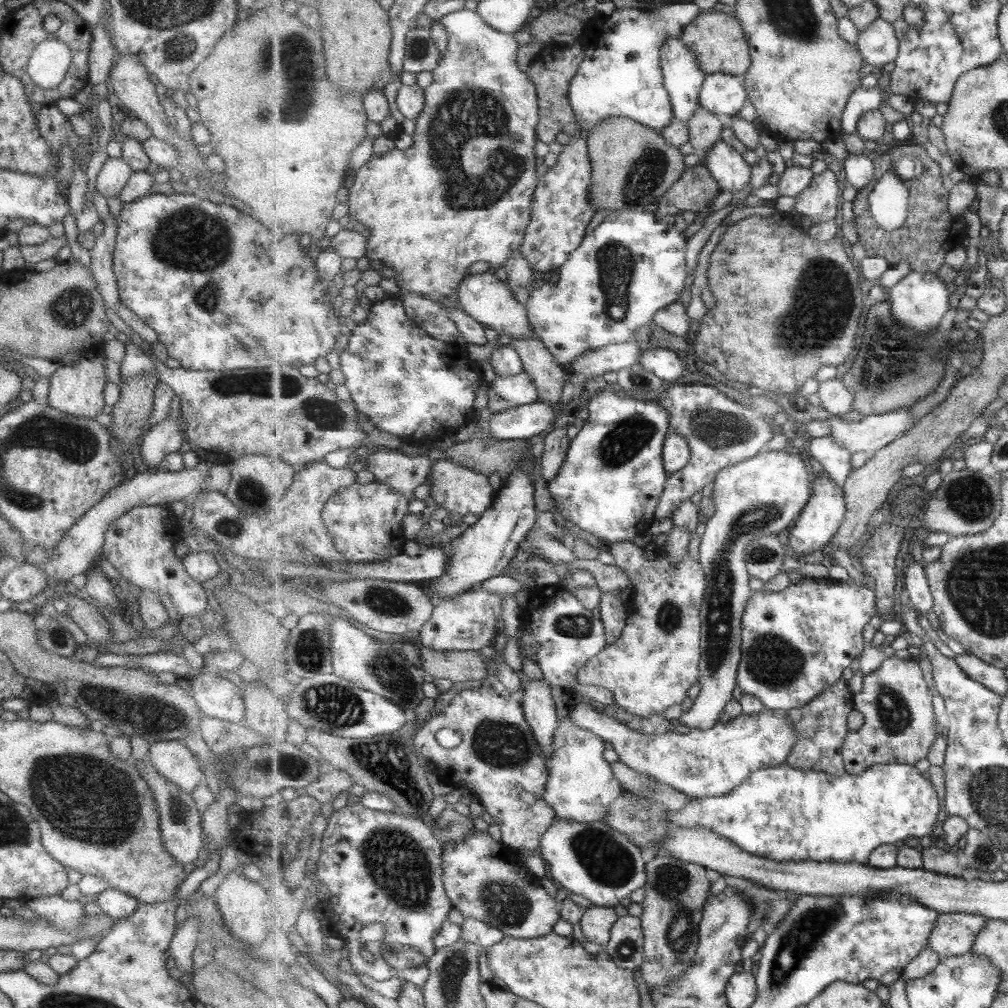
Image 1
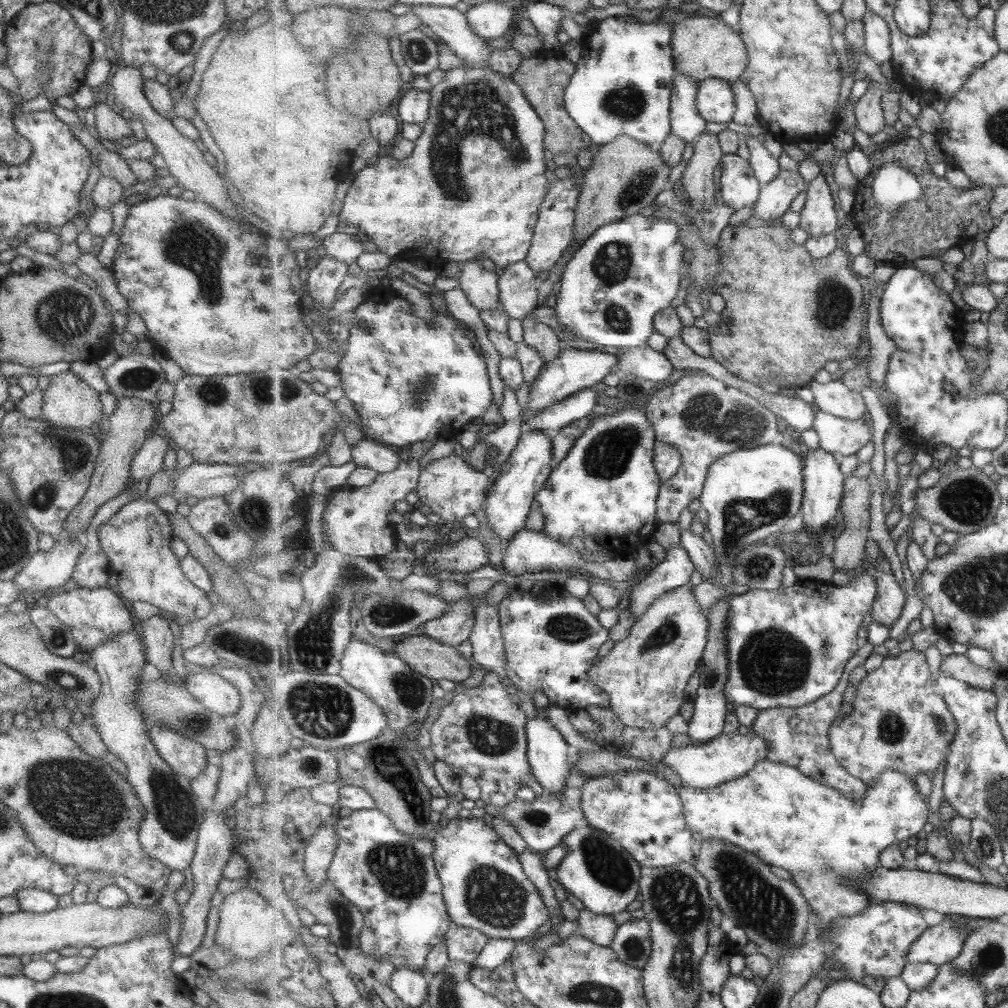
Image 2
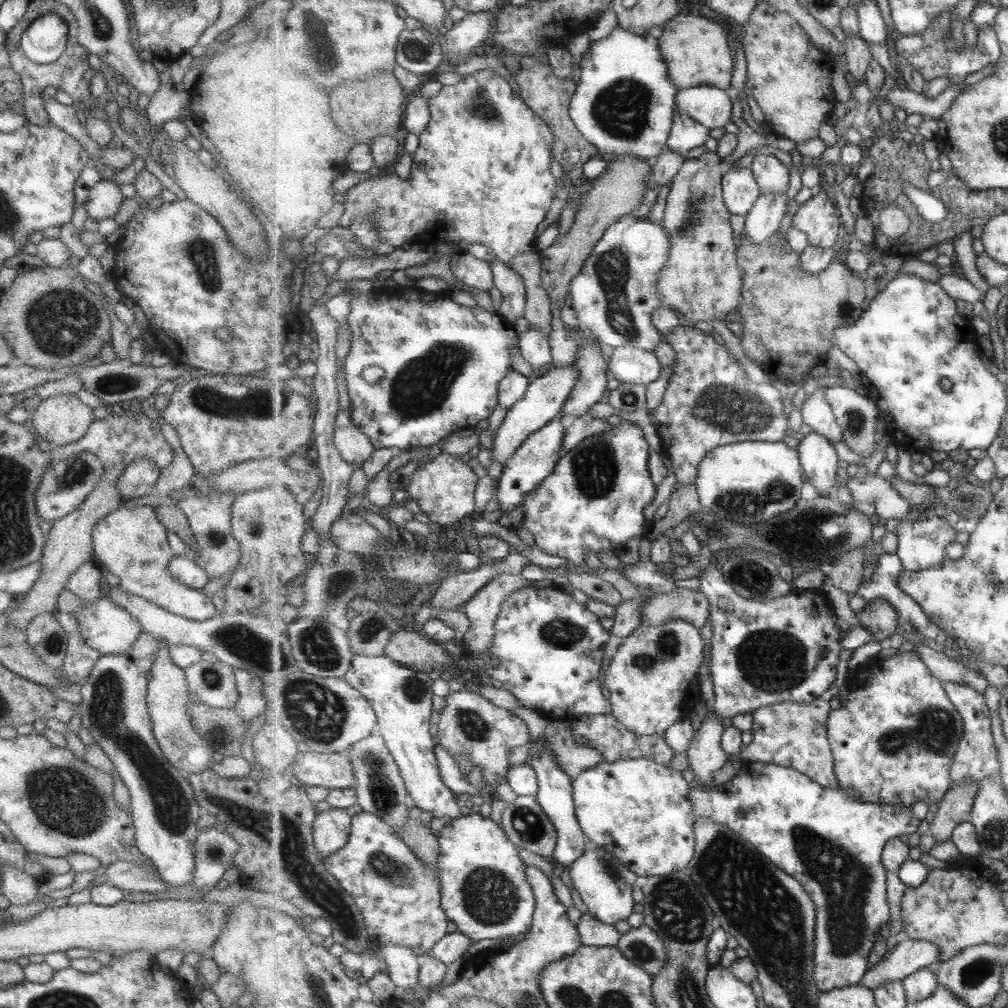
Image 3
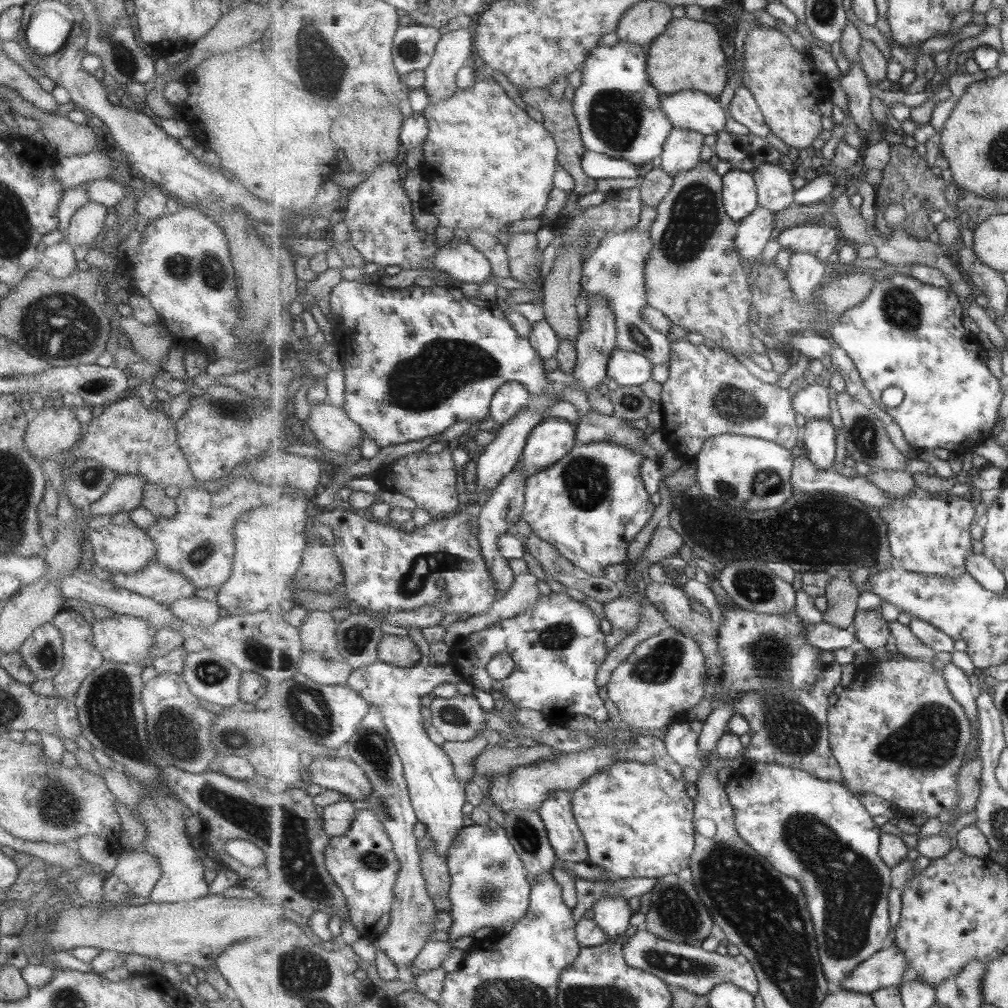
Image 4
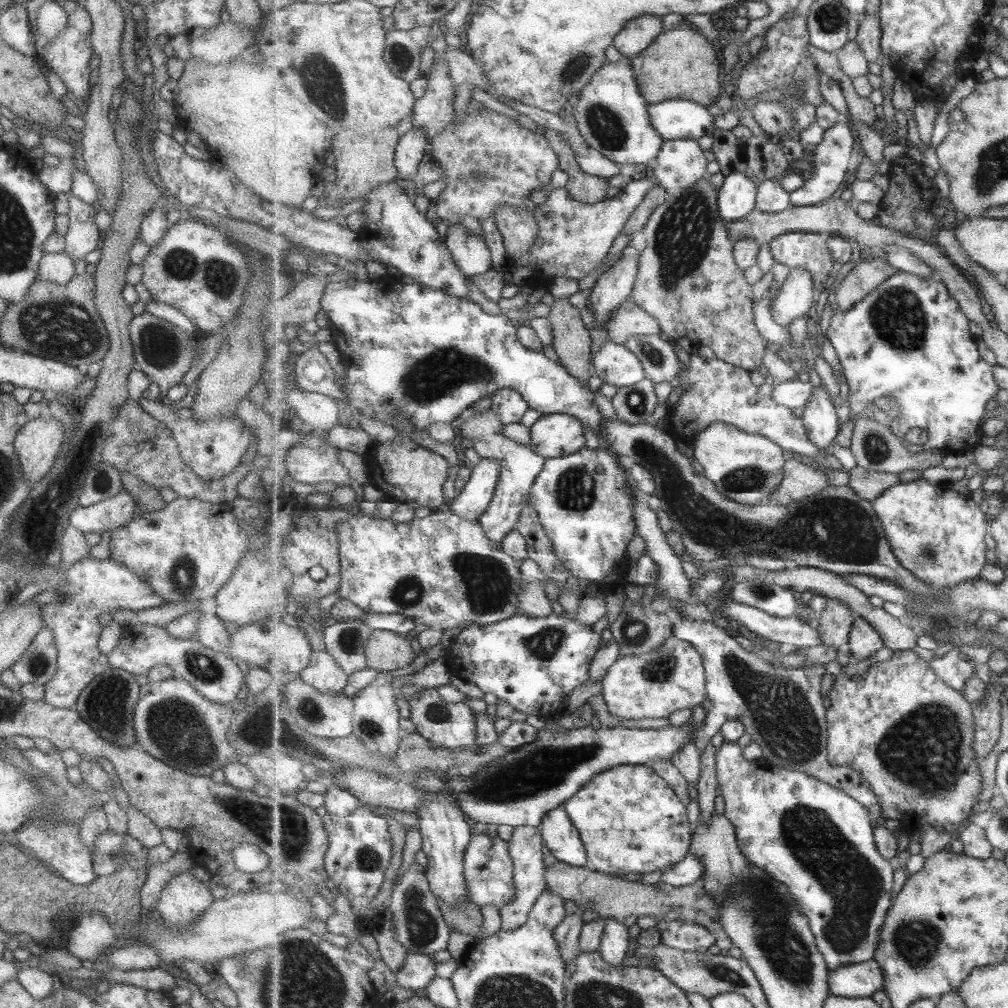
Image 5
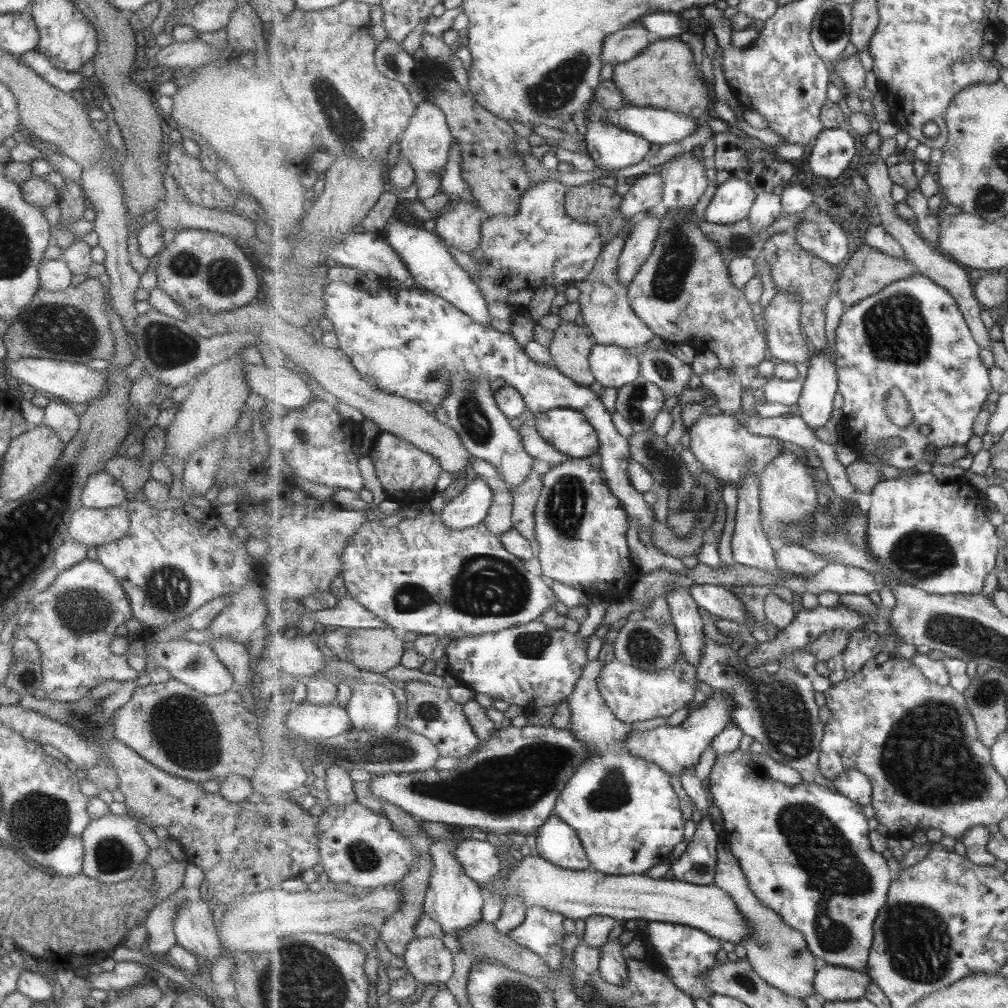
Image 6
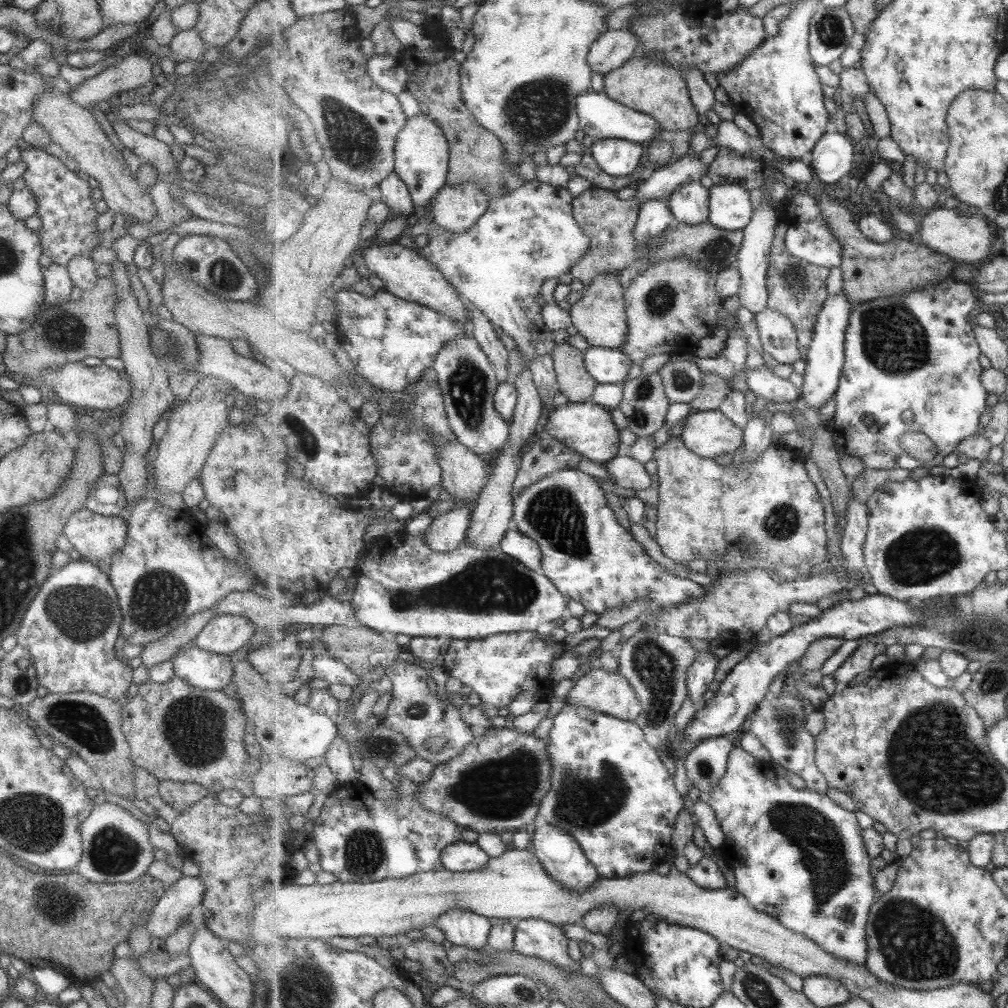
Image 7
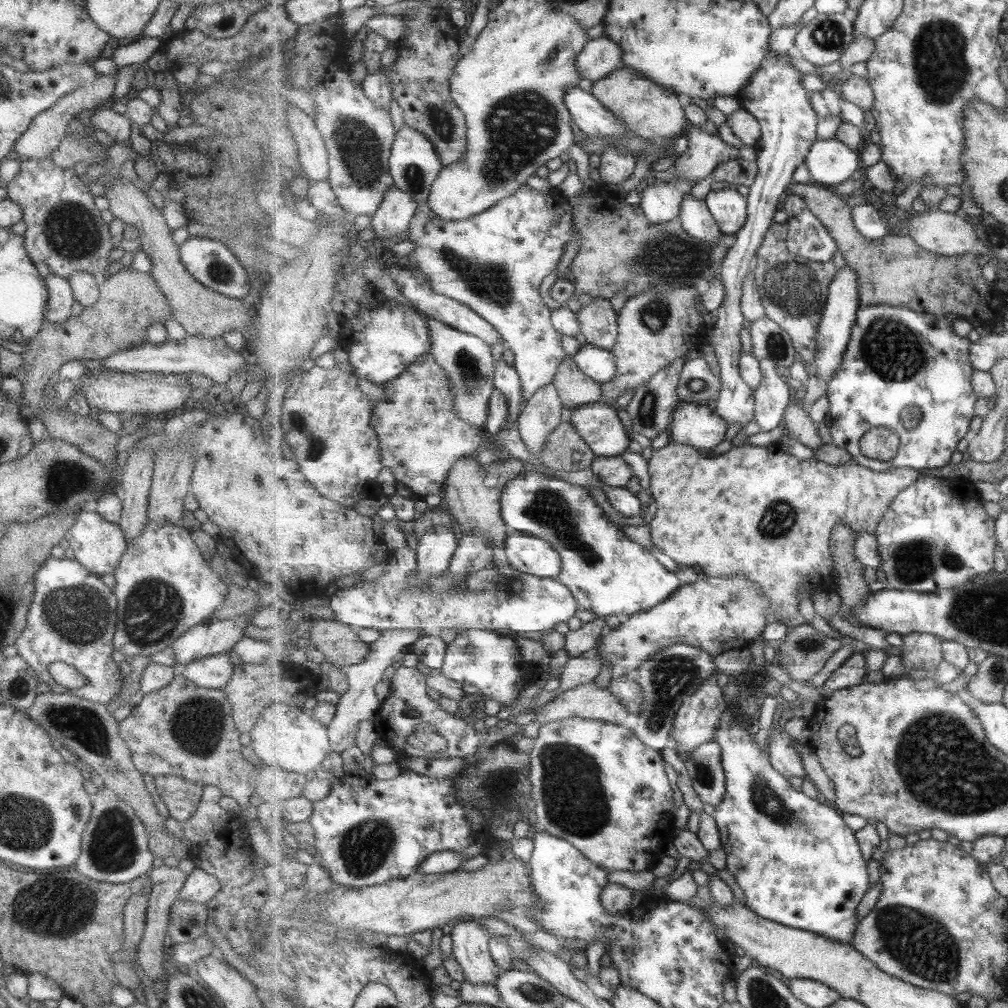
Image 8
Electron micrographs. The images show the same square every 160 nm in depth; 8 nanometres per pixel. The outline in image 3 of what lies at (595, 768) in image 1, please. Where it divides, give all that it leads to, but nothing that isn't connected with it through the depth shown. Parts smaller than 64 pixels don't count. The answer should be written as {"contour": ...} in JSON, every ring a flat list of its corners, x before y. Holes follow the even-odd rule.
{"contour":[[519,796,503,813,502,827,518,847,553,858,558,831,536,796]]}

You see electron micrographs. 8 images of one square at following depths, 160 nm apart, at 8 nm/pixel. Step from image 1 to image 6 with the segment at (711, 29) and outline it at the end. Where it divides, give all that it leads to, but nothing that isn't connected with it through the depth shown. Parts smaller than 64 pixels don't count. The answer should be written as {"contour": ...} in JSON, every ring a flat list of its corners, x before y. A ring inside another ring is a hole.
{"contour":[[679,37,660,38,646,46,642,53,613,68,612,80,622,89,631,105,670,109,700,119,711,112,714,102,709,84,703,79,699,66,695,65,692,48]]}

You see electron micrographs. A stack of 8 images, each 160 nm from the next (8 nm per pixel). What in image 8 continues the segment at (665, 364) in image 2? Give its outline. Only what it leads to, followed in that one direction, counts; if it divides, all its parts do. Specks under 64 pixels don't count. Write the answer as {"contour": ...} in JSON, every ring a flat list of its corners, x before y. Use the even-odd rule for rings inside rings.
{"contour":[[586,344,573,357,587,376,602,385,611,382,618,374,617,357,612,350]]}

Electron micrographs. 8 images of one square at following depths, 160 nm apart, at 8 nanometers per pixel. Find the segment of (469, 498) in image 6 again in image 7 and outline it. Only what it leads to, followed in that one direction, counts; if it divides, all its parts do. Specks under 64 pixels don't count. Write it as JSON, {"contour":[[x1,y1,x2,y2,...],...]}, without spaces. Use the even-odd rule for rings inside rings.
{"contour":[[470,504,455,506,435,518,425,530,426,543,431,546,431,551,445,553,460,548,466,542,473,511]]}

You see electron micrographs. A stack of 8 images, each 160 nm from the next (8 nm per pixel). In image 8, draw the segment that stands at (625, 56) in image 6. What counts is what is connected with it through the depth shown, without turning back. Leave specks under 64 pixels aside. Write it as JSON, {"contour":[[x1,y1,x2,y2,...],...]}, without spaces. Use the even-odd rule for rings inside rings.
{"contour":[[606,35,591,39,578,56,579,76,593,83,609,76,622,65,622,48,618,41,611,40]]}

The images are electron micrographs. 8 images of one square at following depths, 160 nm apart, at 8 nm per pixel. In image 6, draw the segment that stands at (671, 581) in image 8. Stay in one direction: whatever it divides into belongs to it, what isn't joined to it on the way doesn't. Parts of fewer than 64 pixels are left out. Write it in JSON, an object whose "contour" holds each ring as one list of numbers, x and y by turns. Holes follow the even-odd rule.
{"contour":[[570,457,545,475,544,487,537,500,534,516,534,535,539,543,538,559,541,574,548,581,557,580,582,590,587,595,593,595,593,592,603,592,603,584,613,584,615,580,625,578,629,572,633,572,635,564,631,560,628,544,630,528,628,512,619,497,612,492,607,481,601,478,599,469,593,467,588,458],[696,584,687,588,697,604,714,618,725,618,739,624,745,623,745,607,740,597,735,597,729,588,718,584]]}

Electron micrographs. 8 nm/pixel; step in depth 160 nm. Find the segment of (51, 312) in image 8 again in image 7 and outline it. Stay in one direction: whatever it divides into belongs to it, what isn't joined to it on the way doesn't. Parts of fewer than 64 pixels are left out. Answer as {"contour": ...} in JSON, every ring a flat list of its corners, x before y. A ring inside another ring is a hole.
{"contour":[[50,264,48,268,41,268,44,306,59,306,70,300,72,282,66,267]]}

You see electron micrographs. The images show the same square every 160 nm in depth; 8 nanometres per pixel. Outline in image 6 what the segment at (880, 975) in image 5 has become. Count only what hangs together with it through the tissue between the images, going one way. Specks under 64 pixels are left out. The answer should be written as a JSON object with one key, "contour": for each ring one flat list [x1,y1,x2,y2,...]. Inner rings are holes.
{"contour":[[821,964,814,985,816,994,827,1001,859,1000,865,996,869,981,873,982,867,969]]}

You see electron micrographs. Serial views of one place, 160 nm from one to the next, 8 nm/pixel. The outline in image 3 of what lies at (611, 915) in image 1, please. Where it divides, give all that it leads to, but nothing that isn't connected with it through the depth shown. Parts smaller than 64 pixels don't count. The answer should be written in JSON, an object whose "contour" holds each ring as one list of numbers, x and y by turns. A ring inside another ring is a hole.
{"contour":[[587,912,578,922,581,942,585,946,617,946,623,934,611,924,605,924,597,920,595,916]]}

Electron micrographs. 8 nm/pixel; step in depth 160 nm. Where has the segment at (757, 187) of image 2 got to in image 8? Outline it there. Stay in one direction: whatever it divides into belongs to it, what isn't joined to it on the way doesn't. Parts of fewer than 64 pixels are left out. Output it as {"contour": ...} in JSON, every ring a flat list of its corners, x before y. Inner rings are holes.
{"contour":[[733,187,710,191,706,203,726,235,735,236,748,219,748,197]]}

